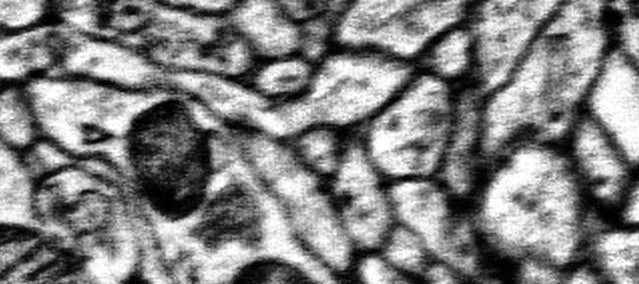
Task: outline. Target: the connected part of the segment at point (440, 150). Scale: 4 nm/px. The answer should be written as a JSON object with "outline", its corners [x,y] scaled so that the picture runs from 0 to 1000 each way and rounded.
{"outline":[[[668,264],[653,268],[637,303],[634,324],[628,327],[613,366],[601,380],[582,415],[576,454],[576,518],[573,518],[574,556],[587,585],[590,613],[603,609],[613,637],[662,637],[681,627],[681,609],[690,606],[696,549],[701,535],[704,486],[710,465],[709,430],[701,430],[701,313],[703,289],[690,271]]]}

